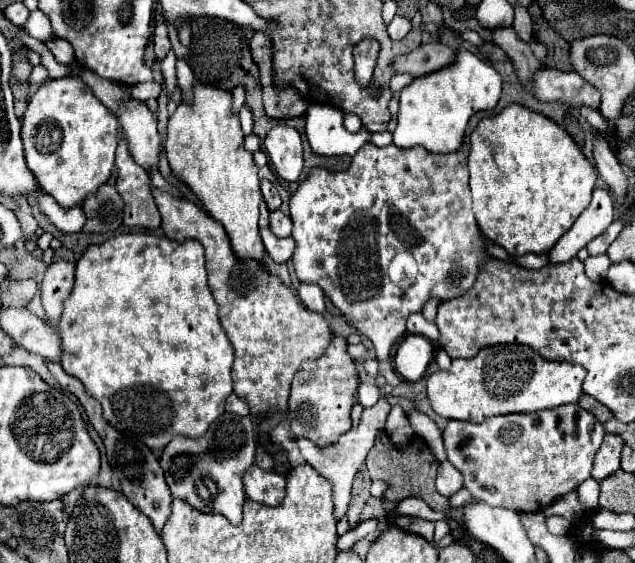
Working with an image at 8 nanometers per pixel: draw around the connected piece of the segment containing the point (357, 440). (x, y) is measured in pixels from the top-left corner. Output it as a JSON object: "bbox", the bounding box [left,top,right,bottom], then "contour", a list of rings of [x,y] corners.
{"bbox":[297,394,391,518],"contour":[[[381,394],[379,402],[371,408],[363,408],[363,416],[361,416],[361,424],[357,428],[351,428],[349,432],[345,432],[343,436],[339,436],[339,440],[335,444],[329,444],[329,446],[315,446],[315,442],[311,442],[309,438],[299,438],[297,444],[299,444],[299,450],[305,458],[305,462],[309,462],[311,466],[315,466],[315,470],[329,478],[333,482],[333,490],[335,490],[335,516],[341,518],[347,508],[349,508],[349,502],[351,502],[351,482],[353,482],[353,476],[355,472],[359,470],[359,466],[365,462],[365,456],[367,452],[371,450],[373,446],[373,440],[375,436],[385,428],[385,420],[387,420],[387,414],[391,410],[391,404],[387,402],[387,396]]]}

